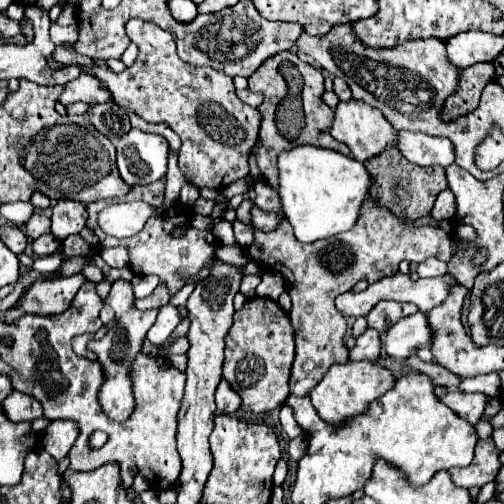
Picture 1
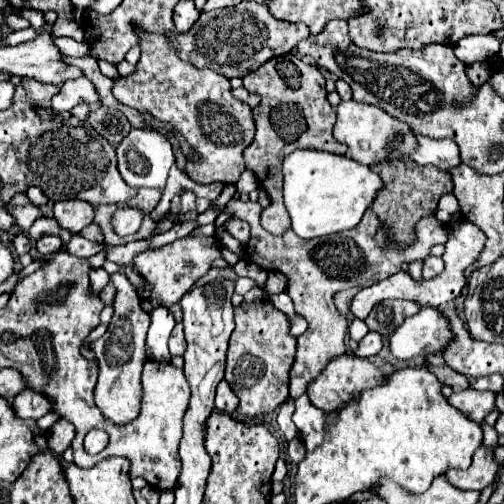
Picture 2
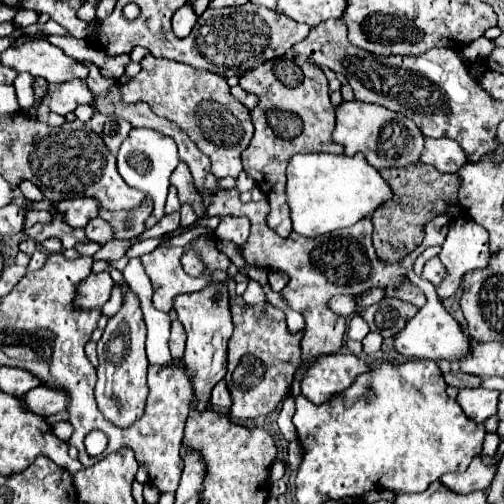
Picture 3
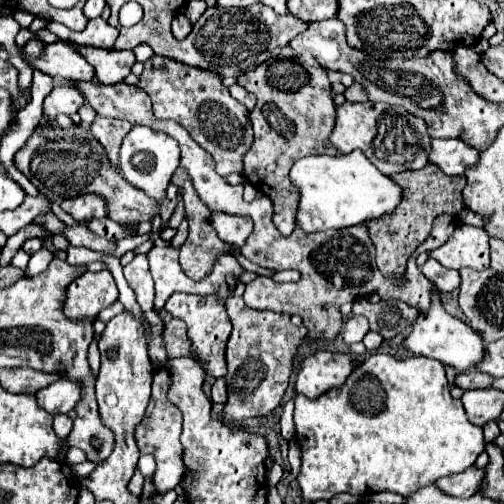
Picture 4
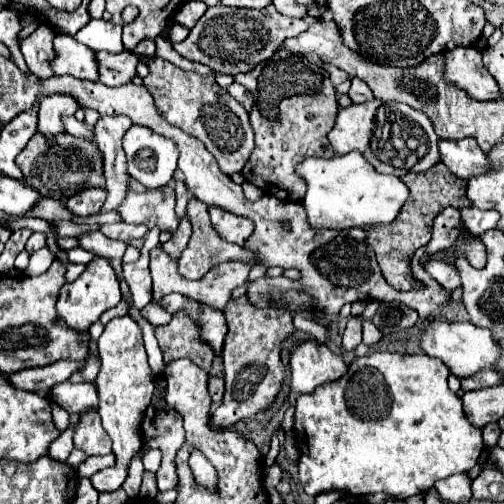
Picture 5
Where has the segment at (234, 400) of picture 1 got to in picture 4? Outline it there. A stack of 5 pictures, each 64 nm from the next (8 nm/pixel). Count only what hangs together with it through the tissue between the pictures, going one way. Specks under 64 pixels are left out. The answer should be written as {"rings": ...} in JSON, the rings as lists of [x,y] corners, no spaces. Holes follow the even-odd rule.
{"rings":[[[220,378],[212,386],[212,402],[226,404],[226,400],[228,400],[228,396],[226,396],[226,382],[224,382],[224,378]]]}

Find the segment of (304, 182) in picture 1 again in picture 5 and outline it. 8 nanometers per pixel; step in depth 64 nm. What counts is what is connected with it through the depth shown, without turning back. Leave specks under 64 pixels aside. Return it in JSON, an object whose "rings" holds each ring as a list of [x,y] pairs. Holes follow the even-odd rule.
{"rings":[[[356,150],[334,158],[304,158],[296,166],[296,174],[306,182],[302,206],[312,228],[348,230],[354,226],[390,224],[408,198],[408,188],[398,176],[384,176],[376,172]]]}

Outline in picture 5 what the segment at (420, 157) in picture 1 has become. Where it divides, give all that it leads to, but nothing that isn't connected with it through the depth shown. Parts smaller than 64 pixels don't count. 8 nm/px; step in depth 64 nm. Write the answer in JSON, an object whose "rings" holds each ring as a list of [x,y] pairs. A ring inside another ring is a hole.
{"rings":[[[470,138],[440,140],[438,150],[440,162],[460,178],[474,176],[476,172],[484,172],[484,168],[488,168],[486,154]]]}

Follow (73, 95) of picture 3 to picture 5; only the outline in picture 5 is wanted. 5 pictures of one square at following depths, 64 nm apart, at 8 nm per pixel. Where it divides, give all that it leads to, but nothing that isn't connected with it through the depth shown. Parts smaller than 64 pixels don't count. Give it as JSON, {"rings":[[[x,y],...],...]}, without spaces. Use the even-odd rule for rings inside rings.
{"rings":[[[50,94],[40,102],[40,116],[38,116],[38,132],[44,136],[52,136],[56,132],[64,132],[60,118],[72,116],[80,104],[70,94]]]}

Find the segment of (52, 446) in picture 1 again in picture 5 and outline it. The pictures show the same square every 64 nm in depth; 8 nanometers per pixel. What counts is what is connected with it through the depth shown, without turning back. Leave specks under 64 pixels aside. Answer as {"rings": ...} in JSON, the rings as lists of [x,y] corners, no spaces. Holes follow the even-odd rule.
{"rings":[[[56,404],[52,406],[52,414],[54,414],[54,424],[60,432],[64,432],[70,426],[70,414],[64,412],[64,408],[58,408]]]}

